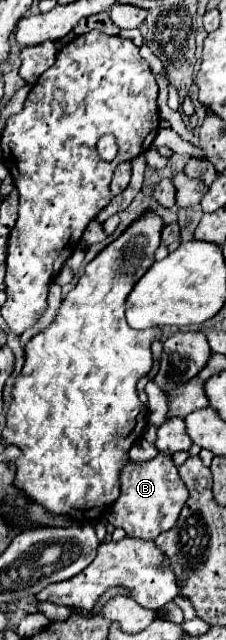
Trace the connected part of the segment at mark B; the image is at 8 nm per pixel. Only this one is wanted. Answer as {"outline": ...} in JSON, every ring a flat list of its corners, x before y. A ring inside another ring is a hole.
{"outline":[[159,453,155,459,145,463,127,463,127,467,121,473,121,495,107,509,105,519,113,527,125,529,127,537,155,539,157,535,169,531,175,525,185,501,187,489,179,479,177,467,173,465,173,457]]}

